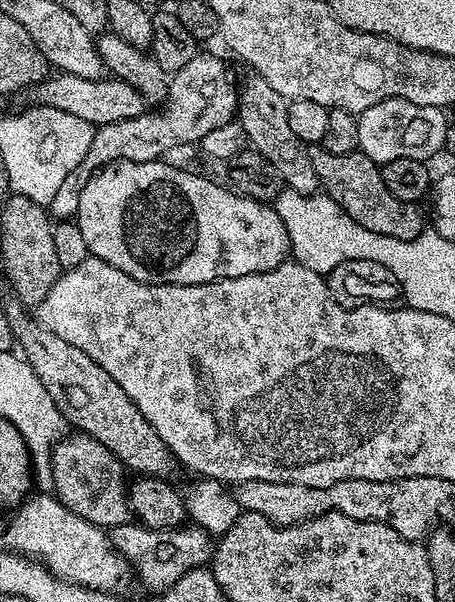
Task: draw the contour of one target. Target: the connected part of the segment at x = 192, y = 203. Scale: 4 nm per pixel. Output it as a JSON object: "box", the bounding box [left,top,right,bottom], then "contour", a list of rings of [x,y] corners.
{"box":[77,160,289,286],"contour":[[[167,160],[110,162],[93,174],[81,194],[77,223],[90,257],[105,260],[105,264],[121,268],[125,276],[154,286],[200,286],[223,278],[264,274],[288,261],[289,236],[274,205],[246,198],[220,182],[170,166]]]}

